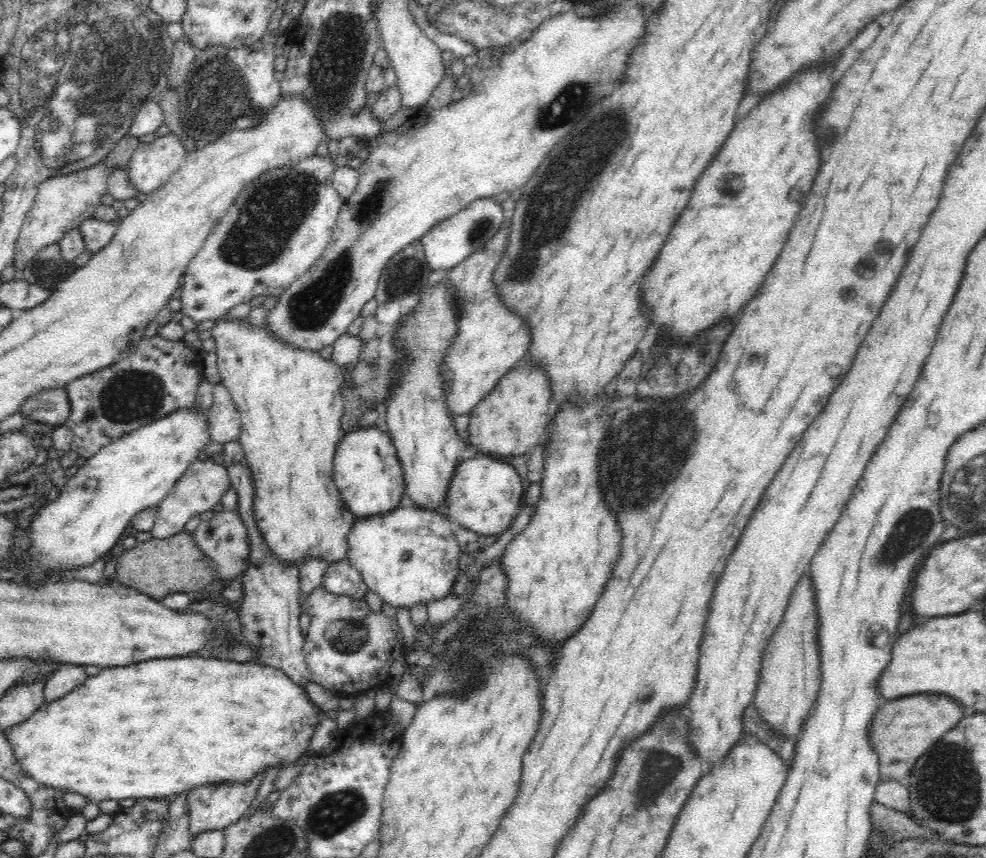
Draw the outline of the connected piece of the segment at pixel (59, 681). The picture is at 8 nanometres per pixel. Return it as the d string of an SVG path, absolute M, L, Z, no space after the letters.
M59 664L45 679L44 701L60 698L82 684L86 677L83 665Z

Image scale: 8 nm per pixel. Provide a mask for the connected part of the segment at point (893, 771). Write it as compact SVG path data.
M940 694L906 695L884 701L870 724L870 743L878 753L881 780L890 780L905 776L927 748L936 744L941 736L955 727L964 715L969 713L964 705Z

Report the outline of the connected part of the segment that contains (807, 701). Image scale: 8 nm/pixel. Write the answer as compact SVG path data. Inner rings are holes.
M808 571L789 596L781 624L770 636L761 660L760 678L753 698L756 712L784 737L797 739L803 718L811 711L820 680L819 652L816 642L818 618Z

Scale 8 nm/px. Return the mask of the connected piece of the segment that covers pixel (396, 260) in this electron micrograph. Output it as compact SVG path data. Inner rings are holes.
M416 239L382 267L374 300L378 303L398 301L402 296L429 290L438 282L438 275L426 264L422 243Z

